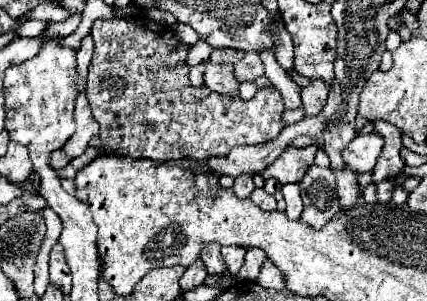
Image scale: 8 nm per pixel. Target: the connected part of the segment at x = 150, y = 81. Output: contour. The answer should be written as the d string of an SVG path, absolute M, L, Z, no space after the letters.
M147 16L97 20L93 24L93 42L95 54L89 66L87 100L95 120L101 124L101 148L107 154L149 160L177 160L183 156L195 160L207 160L211 156L223 158L235 146L263 144L275 138L285 126L281 120L285 104L277 88L261 88L253 100L219 96L209 88L195 88L189 82L187 66L191 46L183 44L171 26L163 26Z

